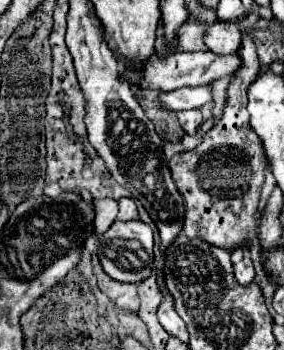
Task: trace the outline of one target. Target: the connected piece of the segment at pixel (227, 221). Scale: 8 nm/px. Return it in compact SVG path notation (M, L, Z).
M244 32L238 56L242 66L234 72L234 78L228 86L224 116L212 126L210 132L206 132L194 150L182 152L168 162L172 180L186 202L184 234L188 238L202 238L208 244L224 248L250 242L256 226L254 214L258 208L266 168L262 144L258 142L254 130L250 130L246 114L246 86L250 86L250 78L254 78L254 74L260 70L256 44L250 32Z

